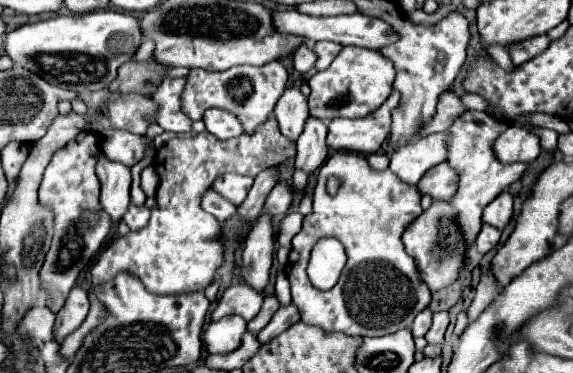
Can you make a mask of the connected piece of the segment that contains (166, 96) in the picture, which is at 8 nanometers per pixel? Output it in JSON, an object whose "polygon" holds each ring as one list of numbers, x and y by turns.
{"polygon":[[186,77,165,79,153,94,155,102,159,104,157,124,161,128,167,128,167,131,184,133,192,130,192,120,185,116,181,108,181,92,185,83]]}

